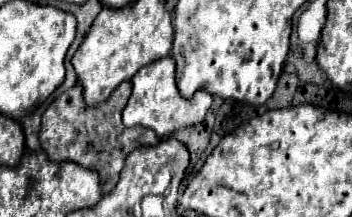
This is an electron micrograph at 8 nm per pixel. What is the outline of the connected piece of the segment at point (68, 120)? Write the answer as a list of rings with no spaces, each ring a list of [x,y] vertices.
[[[76,82],[70,90],[56,96],[50,106],[42,114],[40,124],[40,146],[48,154],[52,162],[76,162],[80,166],[98,170],[102,180],[102,194],[110,194],[110,190],[116,186],[124,158],[140,146],[152,146],[158,144],[158,138],[152,130],[146,128],[126,128],[122,124],[122,108],[126,106],[132,92],[130,82],[122,82],[112,96],[98,104],[98,106],[86,106],[82,100],[82,86]]]

